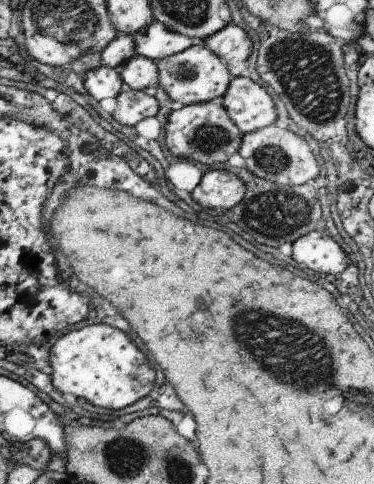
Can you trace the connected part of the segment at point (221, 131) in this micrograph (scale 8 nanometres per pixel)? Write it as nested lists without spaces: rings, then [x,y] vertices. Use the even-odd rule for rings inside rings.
[[[217,100],[186,105],[180,110],[173,111],[168,116],[165,129],[166,148],[172,152],[175,159],[190,158],[204,166],[228,161],[230,156],[238,152],[244,136],[228,116],[226,108]]]

